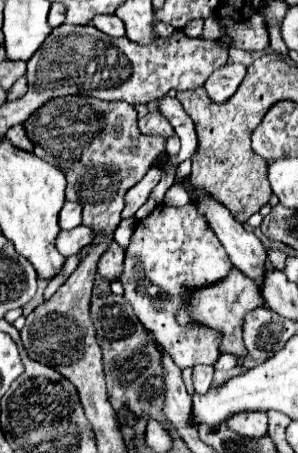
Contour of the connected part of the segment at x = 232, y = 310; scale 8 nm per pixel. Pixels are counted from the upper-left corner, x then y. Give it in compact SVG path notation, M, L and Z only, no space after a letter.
M232 270L228 280L220 280L220 284L214 284L212 288L202 288L202 292L190 294L184 292L184 306L178 312L178 320L180 324L188 324L192 322L200 322L200 324L208 324L210 328L216 328L222 332L224 340L222 340L222 352L234 354L237 356L245 356L245 349L242 337L242 324L244 324L244 316L248 312L252 312L254 308L264 306L264 298L260 294L260 284L250 280L248 276L244 276L240 270Z

